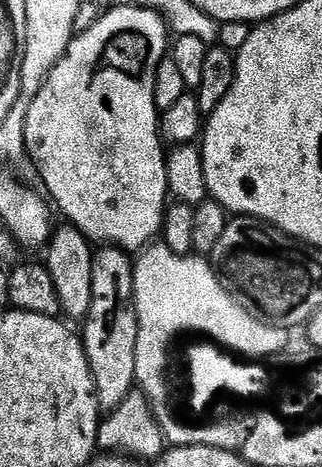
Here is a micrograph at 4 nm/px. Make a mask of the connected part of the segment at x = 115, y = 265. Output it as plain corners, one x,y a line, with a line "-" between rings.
101,245
92,255
92,307
83,323
84,351
94,376
101,411
118,408
136,386
136,349
138,348
138,316
134,296
134,262
129,251

